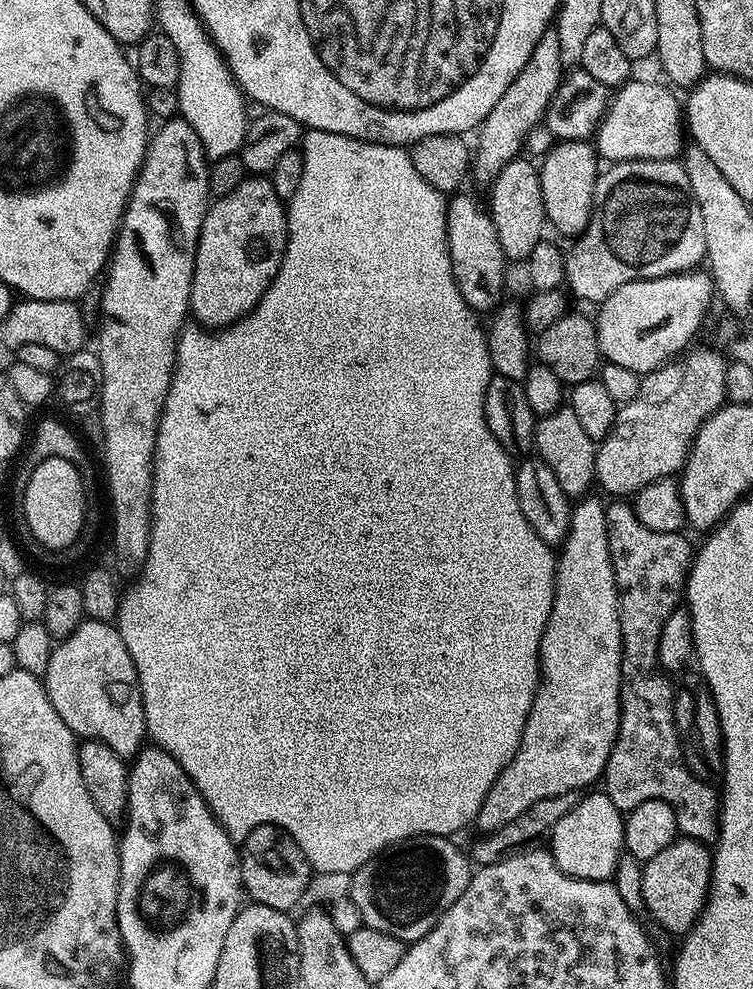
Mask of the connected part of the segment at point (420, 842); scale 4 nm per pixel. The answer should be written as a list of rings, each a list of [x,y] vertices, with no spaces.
[[[411,836],[408,840],[400,840],[397,844],[392,844],[389,848],[385,848],[383,852],[372,860],[367,860],[360,869],[351,873],[352,889],[350,895],[354,906],[358,906],[358,910],[362,914],[364,924],[374,930],[382,930],[382,934],[394,934],[394,938],[405,942],[415,942],[421,940],[433,926],[442,918],[442,914],[446,914],[446,910],[450,910],[450,906],[454,906],[454,902],[458,902],[458,898],[462,898],[462,890],[466,890],[466,886],[472,881],[472,873],[474,871],[473,861],[470,859],[469,853],[464,852],[456,845],[455,839],[446,836]]]

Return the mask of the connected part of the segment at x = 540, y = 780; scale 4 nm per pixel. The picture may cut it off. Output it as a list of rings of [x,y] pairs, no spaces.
[[[584,498],[572,504],[572,517],[570,518],[568,533],[564,543],[559,545],[558,555],[556,556],[554,602],[540,643],[540,684],[536,688],[536,697],[530,706],[530,714],[526,718],[526,726],[522,730],[518,750],[514,754],[512,761],[504,767],[502,774],[498,774],[494,786],[490,786],[490,794],[486,794],[486,798],[476,815],[475,827],[480,827],[479,831],[484,834],[498,831],[502,826],[506,826],[506,822],[514,822],[514,818],[518,818],[518,814],[522,814],[522,810],[530,810],[530,806],[534,806],[534,802],[542,802],[542,798],[554,798],[558,794],[591,789],[595,785],[592,783],[595,780],[597,783],[603,777],[604,767],[610,758],[612,748],[616,744],[616,735],[620,729],[620,667],[622,666],[620,589],[616,587],[616,575],[614,574],[614,566],[608,549],[608,531],[606,530],[606,518],[604,517],[605,505],[603,503],[599,504],[598,501],[592,499]]]

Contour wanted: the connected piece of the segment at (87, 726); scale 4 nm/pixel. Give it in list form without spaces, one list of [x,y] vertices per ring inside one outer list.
[[[85,618],[78,626],[78,630],[74,630],[74,634],[70,634],[65,640],[59,641],[53,647],[50,654],[50,666],[46,666],[42,683],[45,690],[48,691],[48,697],[54,706],[54,710],[58,710],[58,718],[62,718],[62,722],[66,722],[66,726],[70,726],[72,733],[80,740],[106,742],[106,746],[110,746],[110,750],[114,750],[114,754],[125,758],[135,758],[140,753],[141,748],[145,747],[148,727],[146,726],[146,718],[144,717],[144,703],[142,702],[142,690],[138,682],[138,670],[130,658],[130,650],[126,650],[126,642],[122,642],[120,630],[116,627],[115,623],[106,620],[89,620]]]

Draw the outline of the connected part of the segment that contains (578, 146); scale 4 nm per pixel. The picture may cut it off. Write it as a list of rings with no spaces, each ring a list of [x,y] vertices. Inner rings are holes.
[[[561,140],[545,153],[538,164],[542,182],[542,206],[544,218],[564,236],[575,238],[582,235],[590,222],[594,186],[600,175],[601,165],[596,165],[598,152],[587,140]]]

